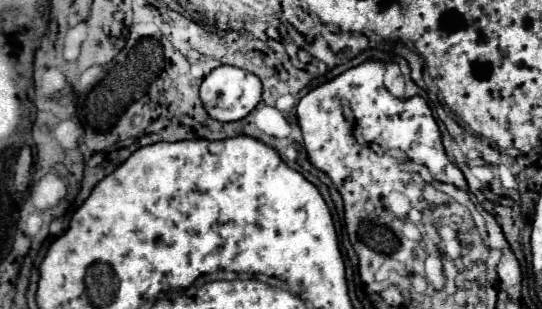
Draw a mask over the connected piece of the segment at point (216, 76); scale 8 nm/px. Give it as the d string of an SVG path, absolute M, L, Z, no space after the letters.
M236 66L214 68L200 86L200 100L204 104L204 110L208 112L210 118L218 122L234 122L248 116L258 106L260 96L262 96L262 82L258 80L258 76Z

